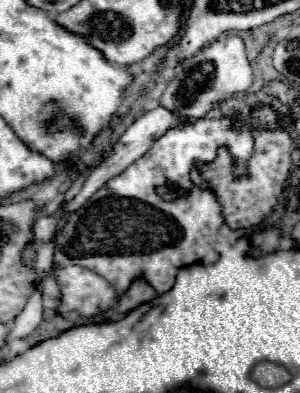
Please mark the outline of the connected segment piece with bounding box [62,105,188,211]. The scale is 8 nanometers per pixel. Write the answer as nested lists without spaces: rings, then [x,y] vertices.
[[[162,105],[156,107],[156,109],[152,109],[152,111],[146,111],[140,119],[136,119],[136,121],[120,135],[120,139],[118,139],[118,141],[114,143],[114,147],[112,147],[112,153],[88,175],[82,191],[80,191],[70,203],[62,205],[62,209],[66,209],[66,211],[76,211],[76,209],[80,209],[108,179],[112,179],[114,175],[120,175],[128,165],[132,165],[136,159],[140,159],[140,157],[152,147],[152,143],[154,143],[156,139],[160,139],[168,129],[176,129],[176,127],[180,127],[180,123],[186,123],[186,121],[188,121],[188,119],[186,119],[184,115],[176,115],[176,113],[168,111],[168,109],[162,107]]]

